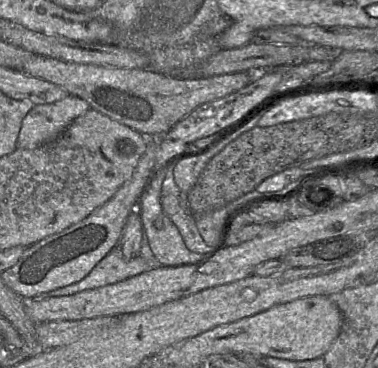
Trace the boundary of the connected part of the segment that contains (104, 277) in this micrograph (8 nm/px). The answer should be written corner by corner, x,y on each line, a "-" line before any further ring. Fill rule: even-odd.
117,245
115,248
113,248
113,250
111,250
108,253
108,255
103,260
101,260
97,264
97,266
90,272
90,274
88,274
82,280
76,283
73,283
71,285
56,289
49,293
36,296
31,300
25,299
25,301
26,303
28,303
29,301
39,301
48,297
60,297
60,296
72,295
85,290
94,289
94,288
98,288
98,287
102,287
105,285
114,284
114,283
126,280
133,276
139,275
149,269
150,269
150,266
148,262
144,258
142,258
139,254
132,258
127,259
123,256
120,247

